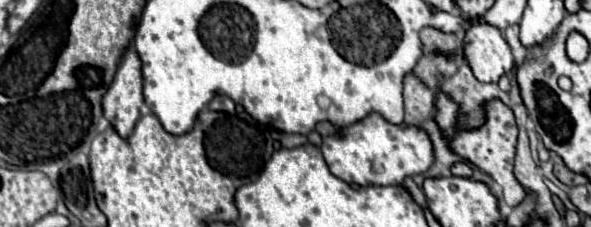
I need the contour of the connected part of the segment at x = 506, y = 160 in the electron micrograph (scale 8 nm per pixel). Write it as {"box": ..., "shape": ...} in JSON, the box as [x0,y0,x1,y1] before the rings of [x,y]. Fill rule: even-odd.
{"box":[436,91,526,207],"shape":[[[438,91],[436,93],[436,123],[440,125],[442,135],[448,139],[452,153],[456,153],[458,157],[476,165],[478,169],[486,171],[488,175],[492,175],[492,179],[502,187],[502,197],[504,197],[506,205],[516,207],[526,197],[526,191],[522,189],[522,185],[518,185],[518,181],[514,181],[514,149],[516,149],[516,141],[518,141],[516,117],[514,117],[512,109],[506,103],[502,103],[500,99],[484,101],[482,107],[486,113],[486,121],[480,127],[458,129],[460,105],[450,95],[446,95],[444,91]]]}

